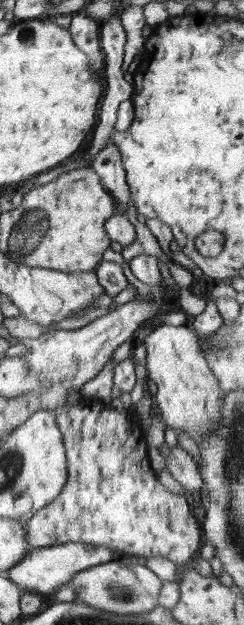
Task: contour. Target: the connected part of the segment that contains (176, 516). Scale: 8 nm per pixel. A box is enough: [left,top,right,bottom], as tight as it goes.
[24,396,202,564]

